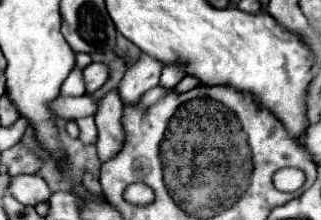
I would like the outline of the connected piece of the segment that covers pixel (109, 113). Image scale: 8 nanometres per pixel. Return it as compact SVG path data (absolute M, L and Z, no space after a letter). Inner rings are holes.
M116 89L108 91L98 103L98 113L94 115L94 119L98 127L96 149L98 149L100 161L108 161L122 149L122 141L124 141L124 131L120 125L122 107L124 103Z

